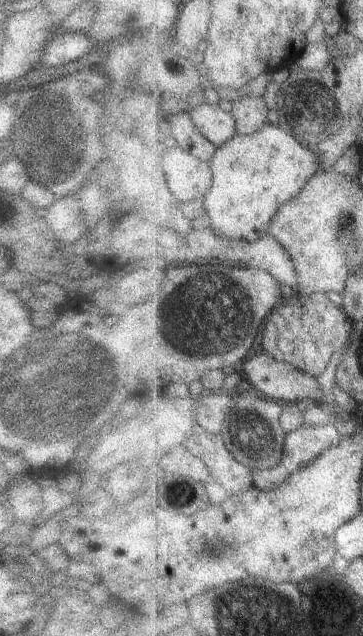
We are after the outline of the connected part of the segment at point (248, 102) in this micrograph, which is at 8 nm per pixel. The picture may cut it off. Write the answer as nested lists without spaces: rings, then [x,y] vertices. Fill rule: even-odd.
[[[244,96],[233,103],[231,113],[236,119],[236,130],[239,134],[252,134],[268,123],[269,109],[260,98]]]

